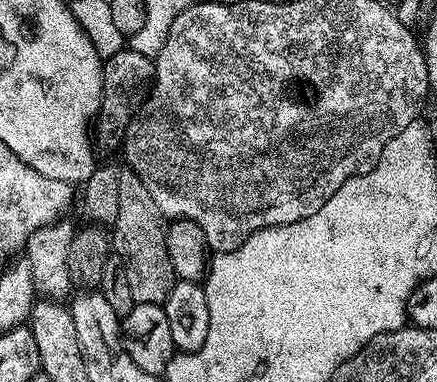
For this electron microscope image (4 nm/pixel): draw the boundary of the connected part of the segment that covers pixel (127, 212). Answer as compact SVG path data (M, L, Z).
M130 169L120 170L119 180L121 185L117 192L117 217L113 220L115 231L110 232L114 254L119 255L125 265L125 274L135 304L161 305L177 282L173 261L169 261L169 249L165 249L165 217L141 177L137 177L137 173Z

